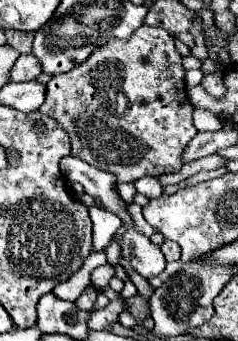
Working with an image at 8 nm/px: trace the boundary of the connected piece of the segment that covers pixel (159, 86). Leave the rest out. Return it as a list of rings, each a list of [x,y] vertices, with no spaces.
[[[140,26],[132,40],[112,40],[88,58],[88,62],[76,66],[68,74],[54,76],[48,82],[44,104],[38,108],[42,114],[54,118],[70,136],[72,156],[84,162],[116,174],[118,182],[136,182],[142,176],[160,176],[178,172],[182,168],[180,154],[196,134],[192,124],[192,104],[184,88],[182,56],[174,48],[174,38],[164,28]]]

